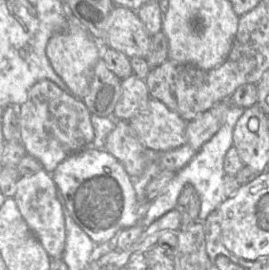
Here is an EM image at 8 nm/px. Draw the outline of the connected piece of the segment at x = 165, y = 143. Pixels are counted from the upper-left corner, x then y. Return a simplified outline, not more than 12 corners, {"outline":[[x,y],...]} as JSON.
{"outline":[[154,98],[128,123],[142,145],[176,149],[187,121]]}

